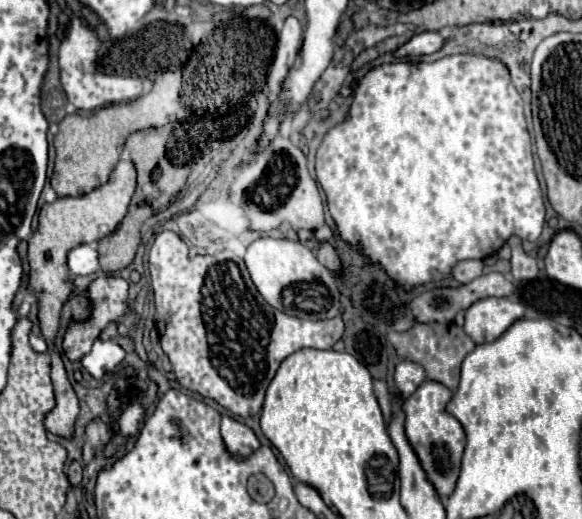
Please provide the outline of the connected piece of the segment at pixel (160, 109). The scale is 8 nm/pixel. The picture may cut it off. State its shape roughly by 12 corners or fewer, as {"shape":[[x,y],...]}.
{"shape":[[183,74],[55,134],[57,196],[107,182],[129,134],[183,118]]}

